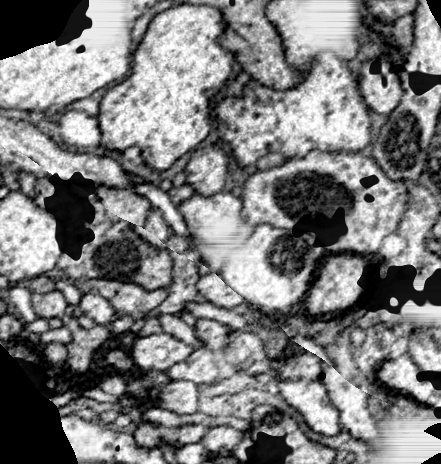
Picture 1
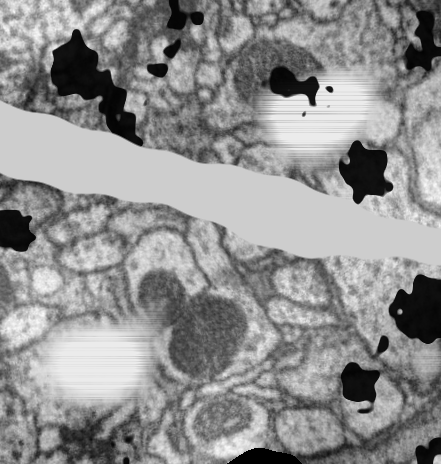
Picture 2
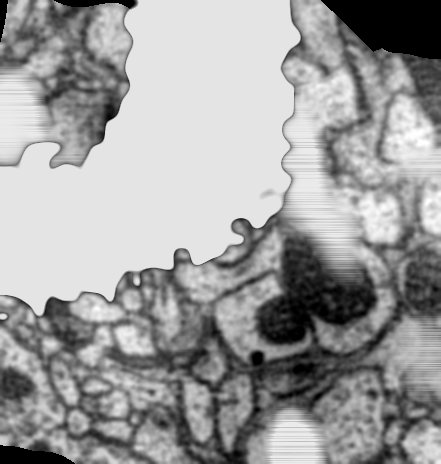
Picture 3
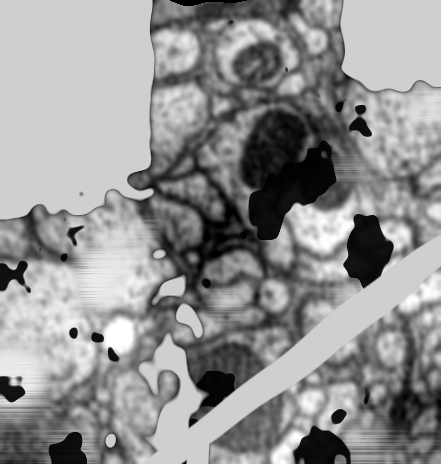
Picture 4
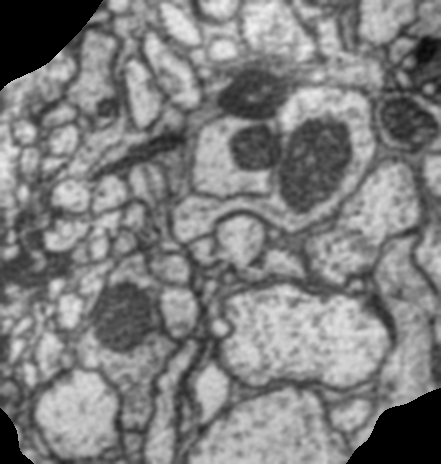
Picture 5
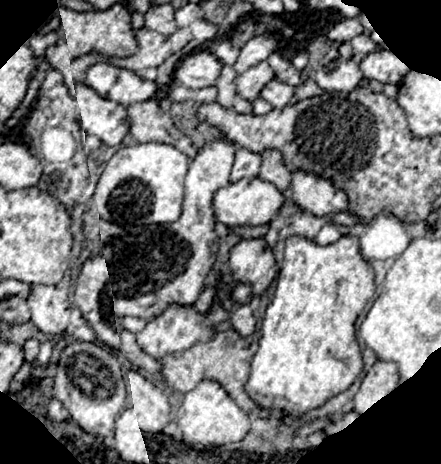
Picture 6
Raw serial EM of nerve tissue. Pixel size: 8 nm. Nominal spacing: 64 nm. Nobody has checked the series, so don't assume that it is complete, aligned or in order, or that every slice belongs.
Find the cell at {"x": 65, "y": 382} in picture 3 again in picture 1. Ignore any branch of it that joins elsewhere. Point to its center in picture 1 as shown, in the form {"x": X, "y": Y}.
{"x": 192, "y": 456}

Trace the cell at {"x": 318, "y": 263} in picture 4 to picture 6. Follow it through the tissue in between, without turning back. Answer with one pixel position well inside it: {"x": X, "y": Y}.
{"x": 148, "y": 120}

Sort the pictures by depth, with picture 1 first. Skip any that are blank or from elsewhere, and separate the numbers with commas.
1, 5, 3, 6, 2, 4

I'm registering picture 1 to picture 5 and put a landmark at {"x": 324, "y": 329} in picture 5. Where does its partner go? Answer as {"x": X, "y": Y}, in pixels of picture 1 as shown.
{"x": 194, "y": 67}

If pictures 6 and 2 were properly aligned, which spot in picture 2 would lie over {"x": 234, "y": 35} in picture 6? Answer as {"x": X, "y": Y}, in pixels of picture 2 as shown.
{"x": 133, "y": 52}

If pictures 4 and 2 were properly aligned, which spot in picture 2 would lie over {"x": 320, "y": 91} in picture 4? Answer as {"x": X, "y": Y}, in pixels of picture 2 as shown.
{"x": 159, "y": 394}

